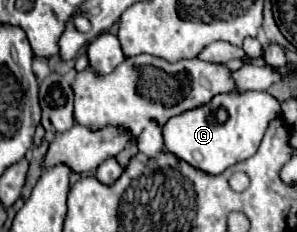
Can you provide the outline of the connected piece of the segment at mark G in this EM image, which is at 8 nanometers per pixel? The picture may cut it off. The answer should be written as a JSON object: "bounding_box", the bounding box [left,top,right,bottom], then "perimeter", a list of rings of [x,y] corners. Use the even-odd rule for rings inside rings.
{"bounding_box":[163,91,281,175],"perimeter":[[[267,91],[219,93],[209,103],[187,109],[163,125],[165,149],[175,153],[179,159],[185,159],[189,165],[217,175],[227,167],[249,159],[257,151],[269,121],[277,115],[281,115],[281,105]]]}

